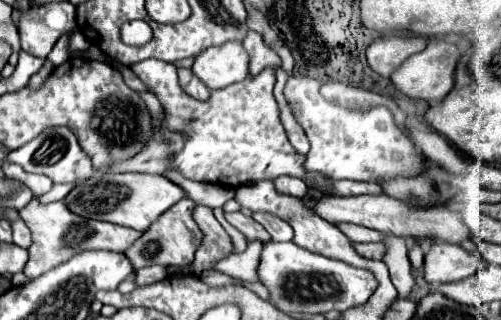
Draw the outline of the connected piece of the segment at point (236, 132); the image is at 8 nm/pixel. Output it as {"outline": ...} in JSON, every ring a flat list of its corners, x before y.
{"outline":[[143,60,131,70,139,76,147,90,159,98,163,118,153,122,153,136,133,158,115,160,105,172,147,172,163,176,165,172,175,170,189,180,231,188,259,180,275,180,283,174,313,178,309,182,325,184,323,174,301,170,305,156,291,146,281,124,281,112,273,96,273,68,265,68,257,76,249,76,227,88,213,90,205,102,191,98,181,88,175,64]]}

